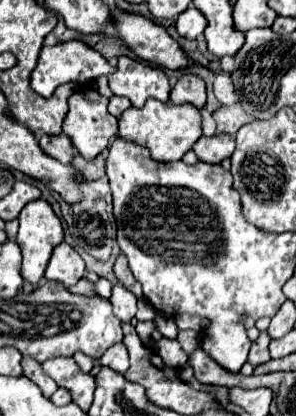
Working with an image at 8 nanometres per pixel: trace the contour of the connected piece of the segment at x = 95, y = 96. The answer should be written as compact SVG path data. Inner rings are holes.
M93 87L77 89L69 97L69 113L63 121L63 133L71 139L73 147L85 157L95 159L103 149L109 147L109 141L117 135L117 119L107 111L107 97L99 95Z

